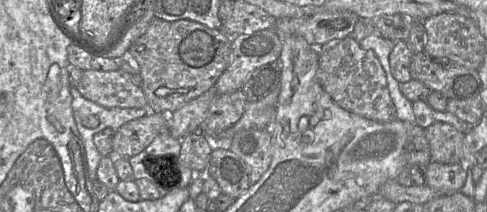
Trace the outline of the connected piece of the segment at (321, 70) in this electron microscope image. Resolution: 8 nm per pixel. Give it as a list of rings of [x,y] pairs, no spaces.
[[[353,36],[329,42],[318,49],[317,79],[337,105],[378,122],[396,119],[396,108],[390,97],[385,71],[372,50],[361,47]]]

